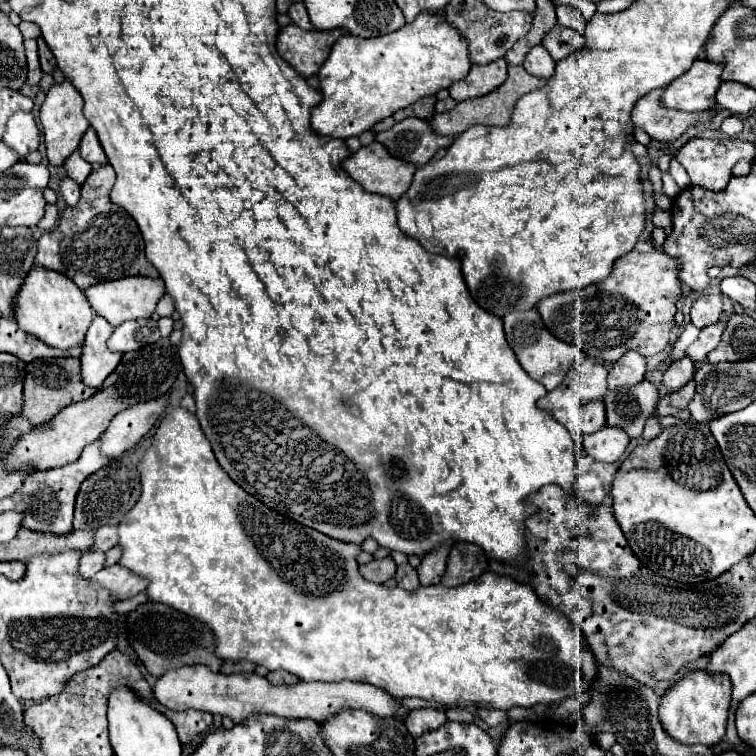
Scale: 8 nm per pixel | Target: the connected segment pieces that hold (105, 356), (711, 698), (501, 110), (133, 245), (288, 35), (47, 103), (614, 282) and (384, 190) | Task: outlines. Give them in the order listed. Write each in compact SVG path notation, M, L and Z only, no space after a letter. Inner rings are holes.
M94 317L86 333L84 351L80 357L82 359L82 379L86 385L100 387L122 359L120 353L112 353L106 347L106 341L112 335L112 331L114 327L108 325L108 321L104 321L102 317Z
M694 671L670 687L660 701L660 723L664 731L682 745L718 745L726 735L726 719L730 711L730 677L708 675L706 671Z
M514 65L514 67L508 67L508 79L504 85L500 85L496 91L488 93L488 95L482 95L482 97L476 97L476 99L466 99L466 101L460 101L452 111L446 111L446 113L440 113L440 115L434 115L434 119L430 121L432 129L436 133L442 133L442 135L450 135L450 137L456 137L460 135L462 131L470 129L472 125L498 125L498 127L504 127L510 123L510 115L516 107L516 101L534 91L534 89L540 89L546 85L546 79L542 77L534 77L530 75L522 65Z
M104 165L92 171L82 185L82 199L74 209L66 209L60 217L56 231L44 233L38 239L38 253L34 265L54 269L70 277L80 289L96 283L144 275L158 277L156 267L144 255L144 241L136 221L118 205L110 201L110 189L114 187L116 173L112 165Z
M290 23L288 27L280 29L276 47L282 59L288 61L298 75L308 79L320 71L320 67L330 55L332 45L344 35L350 35L350 31L304 31Z
M64 81L62 85L54 85L50 87L50 91L46 93L46 99L40 107L40 123L44 129L44 143L46 143L46 155L50 165L60 167L68 155L72 155L78 149L78 143L84 135L84 131L88 129L88 121L82 113L82 95L74 89L74 85L70 81Z
M640 241L630 253L616 259L610 277L606 277L604 281L598 281L596 285L584 289L564 291L546 297L544 301L538 303L536 309L542 315L544 325L554 337L576 345L588 357L602 359L602 361L616 361L628 349L634 349L644 357L652 357L670 345L670 329L674 325L676 303L682 297L682 285L678 279L680 265L676 265L676 261L678 259L668 257L666 253L654 249L652 243Z
M376 141L344 161L344 171L366 191L388 195L392 199L400 199L408 191L416 169L416 165L392 157L384 145Z

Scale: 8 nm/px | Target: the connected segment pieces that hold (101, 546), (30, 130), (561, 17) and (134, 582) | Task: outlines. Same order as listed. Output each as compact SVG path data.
M104 525L96 531L94 537L94 545L88 551L108 551L112 547L118 545L118 533L116 533L116 525Z
M18 111L8 119L4 143L8 143L22 159L40 145L40 131L32 113Z
M558 5L556 7L556 15L558 15L558 23L562 27L570 27L570 29L574 29L574 31L584 35L586 21L584 21L582 13L576 7L572 7L572 5Z
M112 565L112 567L104 567L100 573L96 573L90 581L100 583L102 587L106 587L114 597L120 599L130 599L134 595L138 595L140 591L144 591L148 587L148 579L136 577L132 575L132 571L124 569L122 565Z

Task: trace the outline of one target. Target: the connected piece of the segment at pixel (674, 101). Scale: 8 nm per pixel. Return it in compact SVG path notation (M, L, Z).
M696 59L692 67L676 77L662 95L666 107L676 107L678 111L704 111L714 107L714 95L720 87L720 73L724 65L712 61Z

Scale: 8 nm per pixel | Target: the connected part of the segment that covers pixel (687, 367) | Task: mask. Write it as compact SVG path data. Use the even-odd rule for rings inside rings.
M684 357L684 359L672 361L672 365L668 365L668 369L664 371L664 385L668 389L676 391L682 385L686 385L692 377L694 377L694 361Z

